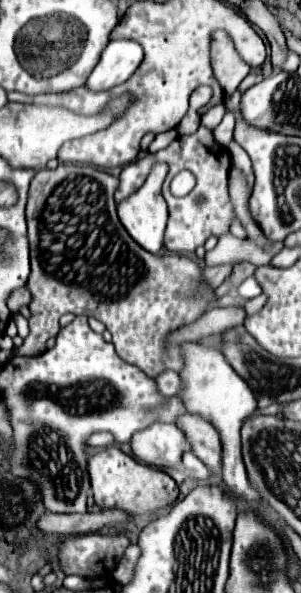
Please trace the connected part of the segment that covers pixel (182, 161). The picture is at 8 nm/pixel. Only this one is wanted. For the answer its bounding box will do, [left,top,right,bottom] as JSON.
[116,126,232,254]

